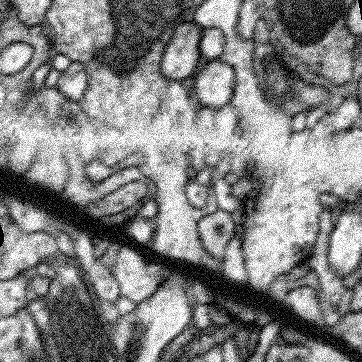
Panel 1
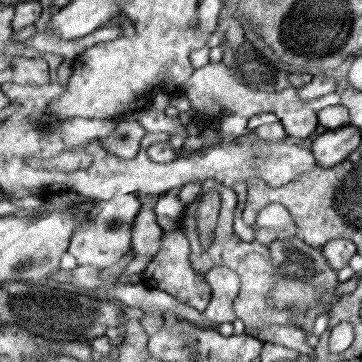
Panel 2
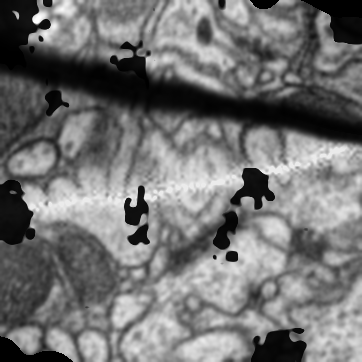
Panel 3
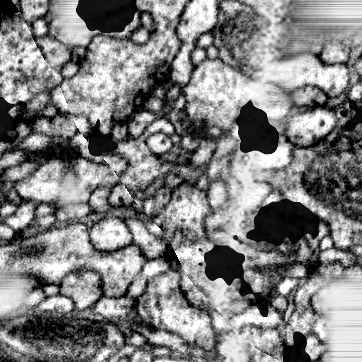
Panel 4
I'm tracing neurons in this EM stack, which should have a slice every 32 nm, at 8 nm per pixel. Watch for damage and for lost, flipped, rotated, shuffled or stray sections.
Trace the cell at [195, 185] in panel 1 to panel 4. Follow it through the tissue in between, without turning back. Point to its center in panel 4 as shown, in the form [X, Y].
[160, 143]

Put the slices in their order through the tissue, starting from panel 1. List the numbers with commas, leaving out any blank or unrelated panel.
1, 2, 3, 4

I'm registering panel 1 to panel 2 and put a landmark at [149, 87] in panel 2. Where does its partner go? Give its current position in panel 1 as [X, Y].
[262, 193]

